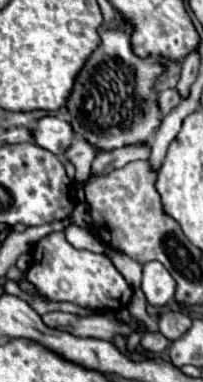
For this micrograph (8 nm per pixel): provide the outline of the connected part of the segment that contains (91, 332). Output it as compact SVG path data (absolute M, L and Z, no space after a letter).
M47 312L41 316L43 322L49 328L69 332L79 338L101 338L101 340L111 340L113 334L123 334L129 336L131 328L123 326L117 322L115 316L89 316L81 318L75 314L65 314L65 312Z

